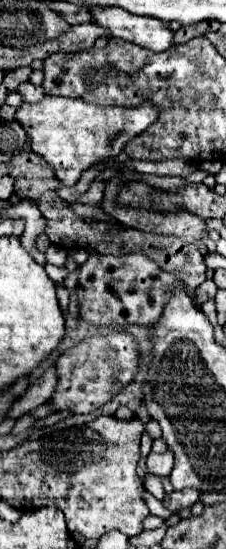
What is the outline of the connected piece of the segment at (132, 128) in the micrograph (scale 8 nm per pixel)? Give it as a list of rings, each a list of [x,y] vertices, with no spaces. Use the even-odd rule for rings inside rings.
[[[49,94],[37,104],[23,102],[17,110],[17,122],[31,136],[31,148],[53,166],[55,176],[65,186],[73,186],[83,170],[95,166],[99,160],[117,156],[131,138],[147,130],[157,118],[159,108],[153,102],[143,102],[135,108],[93,106],[83,98],[61,98]]]

